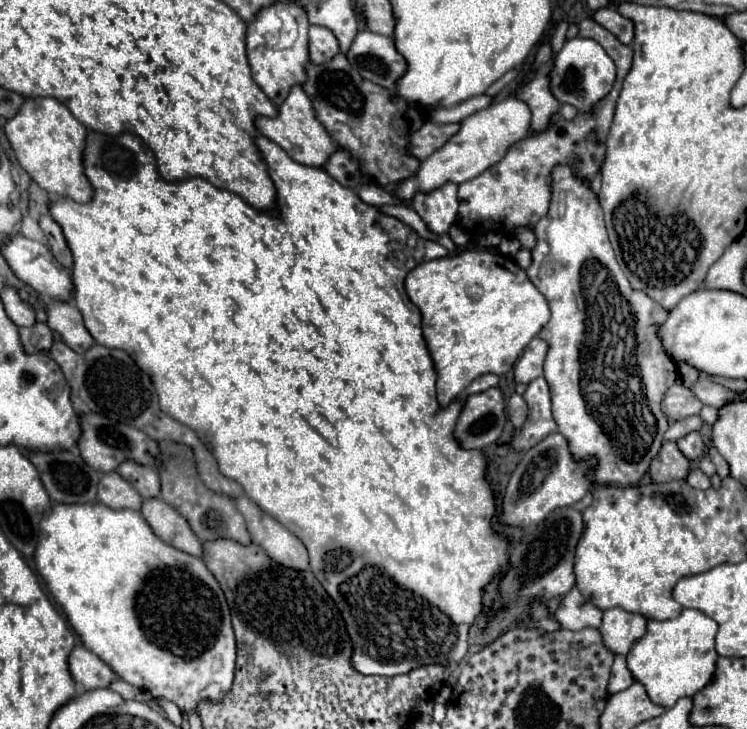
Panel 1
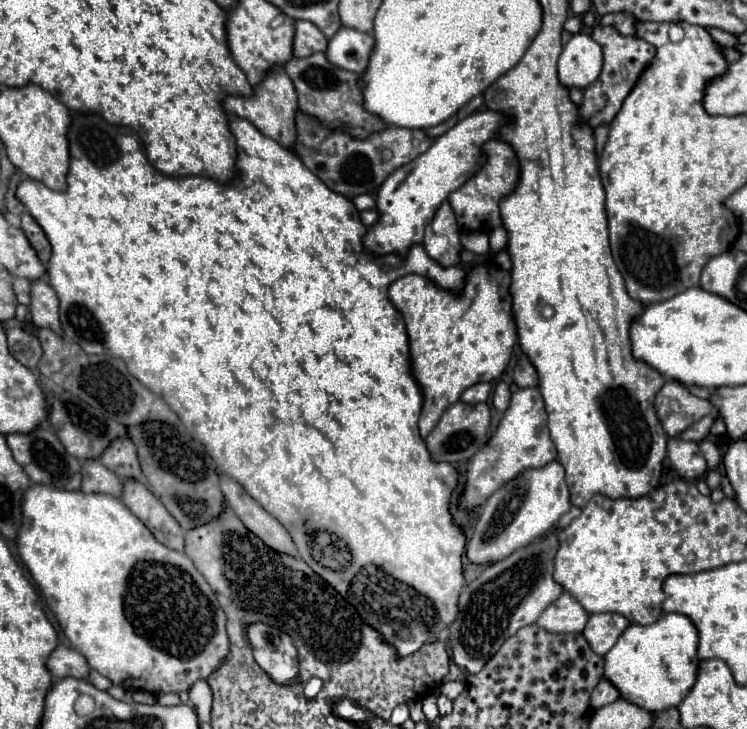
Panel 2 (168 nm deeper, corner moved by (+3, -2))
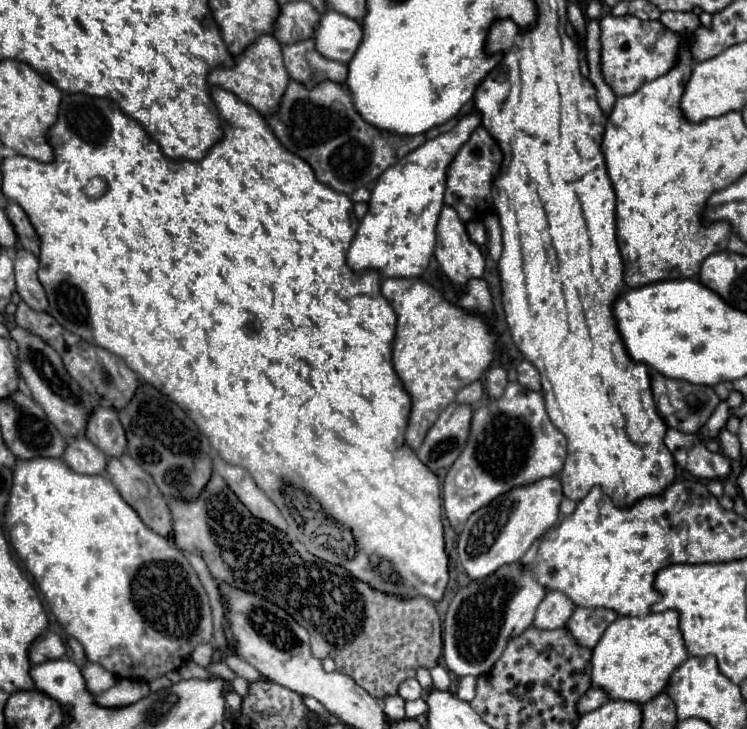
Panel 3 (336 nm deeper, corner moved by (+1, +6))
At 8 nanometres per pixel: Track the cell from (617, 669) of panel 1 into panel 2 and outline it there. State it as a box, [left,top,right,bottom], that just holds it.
[591,679,621,709]

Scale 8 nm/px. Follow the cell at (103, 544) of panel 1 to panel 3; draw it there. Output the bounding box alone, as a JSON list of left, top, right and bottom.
[5,457,213,681]

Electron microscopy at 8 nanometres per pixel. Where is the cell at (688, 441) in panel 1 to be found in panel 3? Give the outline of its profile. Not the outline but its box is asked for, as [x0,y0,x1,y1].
[665,429,731,481]

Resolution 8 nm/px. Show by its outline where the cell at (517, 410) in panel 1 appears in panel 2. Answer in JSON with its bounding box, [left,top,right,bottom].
[493,383,511,411]

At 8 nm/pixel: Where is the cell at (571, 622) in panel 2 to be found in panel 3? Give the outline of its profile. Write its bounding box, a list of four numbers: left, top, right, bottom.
[533,591,575,629]

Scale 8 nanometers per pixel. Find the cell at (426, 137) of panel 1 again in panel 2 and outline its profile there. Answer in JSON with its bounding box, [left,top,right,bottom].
[295,113,433,199]

